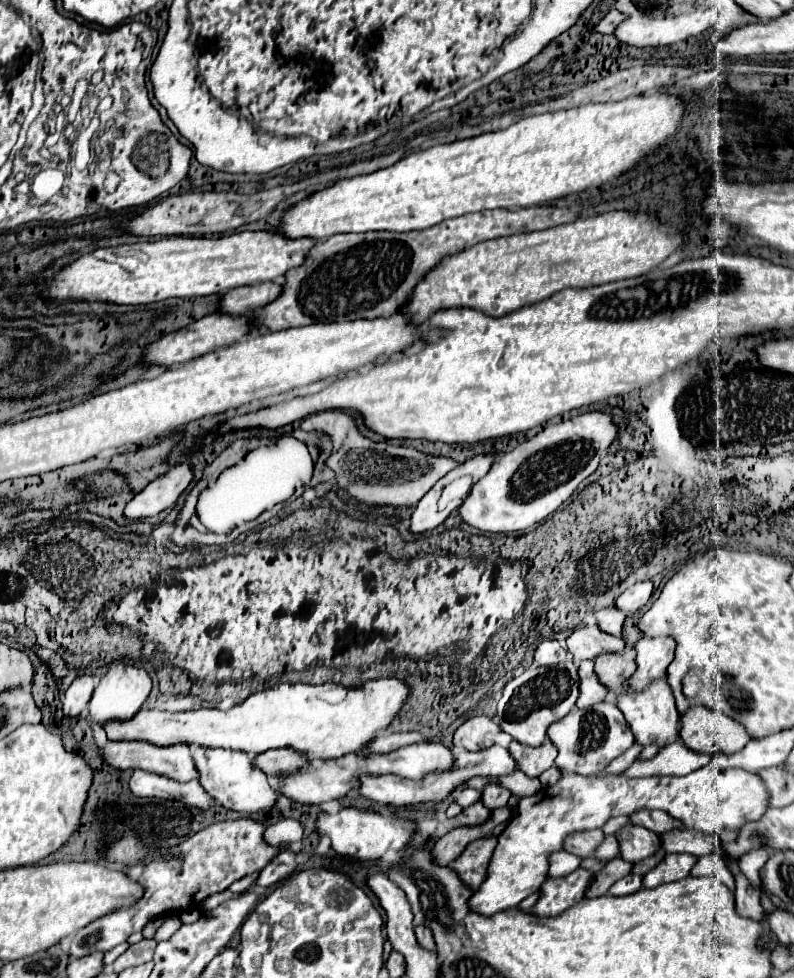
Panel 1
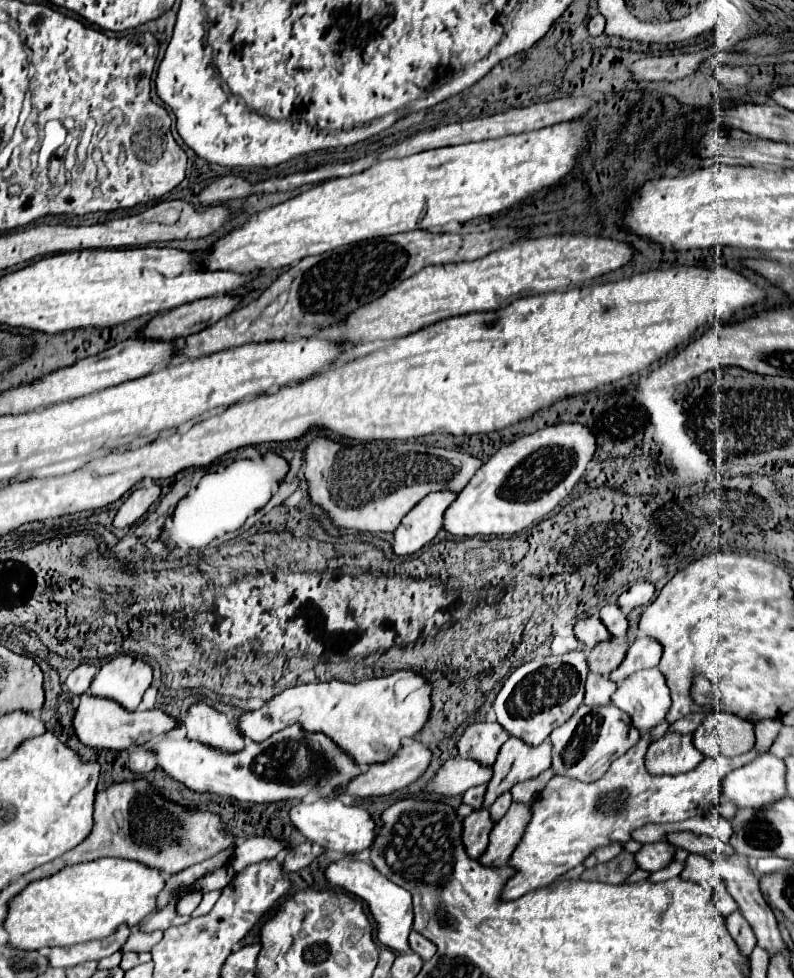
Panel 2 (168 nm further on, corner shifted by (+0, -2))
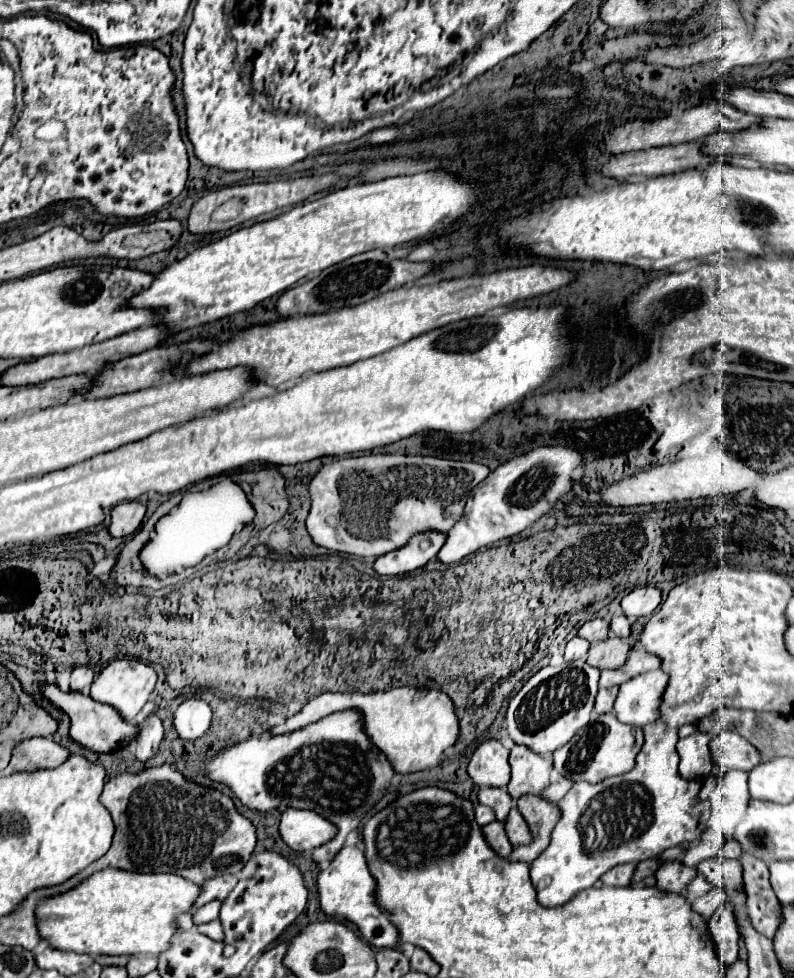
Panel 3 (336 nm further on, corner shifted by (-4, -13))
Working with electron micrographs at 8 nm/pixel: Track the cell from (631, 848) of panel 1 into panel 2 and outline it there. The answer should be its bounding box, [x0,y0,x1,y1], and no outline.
[634,841,676,873]

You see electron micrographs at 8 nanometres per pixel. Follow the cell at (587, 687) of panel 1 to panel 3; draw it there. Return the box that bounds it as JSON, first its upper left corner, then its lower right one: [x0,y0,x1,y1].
[596,686,618,714]

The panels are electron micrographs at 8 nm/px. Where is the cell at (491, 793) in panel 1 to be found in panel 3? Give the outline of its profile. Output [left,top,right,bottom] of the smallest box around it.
[506,806,532,846]

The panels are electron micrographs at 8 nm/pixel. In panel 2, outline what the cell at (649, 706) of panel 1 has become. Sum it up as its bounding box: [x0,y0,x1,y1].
[612,667,670,733]

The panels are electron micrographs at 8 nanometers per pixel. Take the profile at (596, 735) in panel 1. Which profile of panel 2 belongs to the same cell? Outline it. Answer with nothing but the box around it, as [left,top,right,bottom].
[550,705,640,781]

